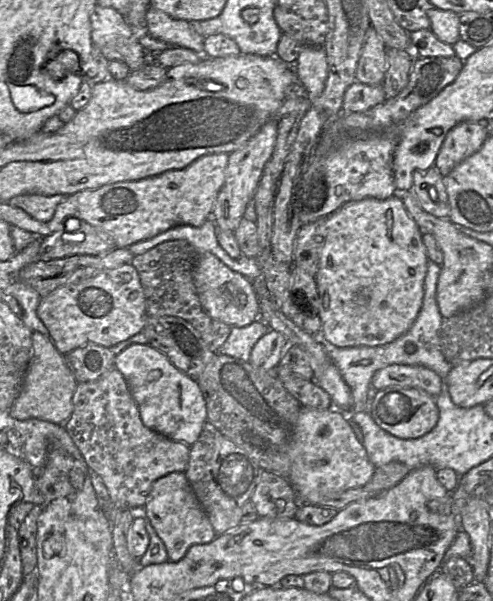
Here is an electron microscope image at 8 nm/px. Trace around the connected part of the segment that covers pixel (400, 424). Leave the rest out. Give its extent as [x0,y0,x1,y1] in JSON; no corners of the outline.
[367,385,439,439]

